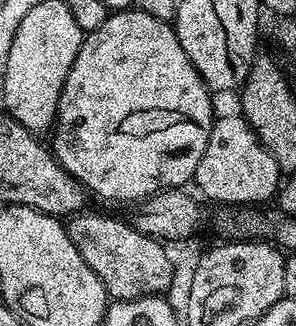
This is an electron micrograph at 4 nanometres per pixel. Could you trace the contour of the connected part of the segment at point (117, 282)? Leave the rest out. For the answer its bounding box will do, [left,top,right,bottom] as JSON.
[66,212,175,300]

